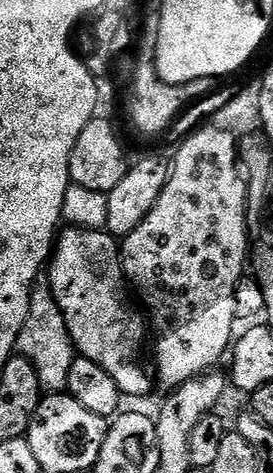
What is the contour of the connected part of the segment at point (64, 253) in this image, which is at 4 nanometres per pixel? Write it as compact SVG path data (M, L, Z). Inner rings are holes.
M63 229L57 235L48 274L49 270L48 281L75 351L100 364L127 399L144 397L150 390L150 378L142 367L142 341L145 338L147 341L148 326L143 315L138 315L126 299L128 283L122 273L120 246L114 235L102 230Z

